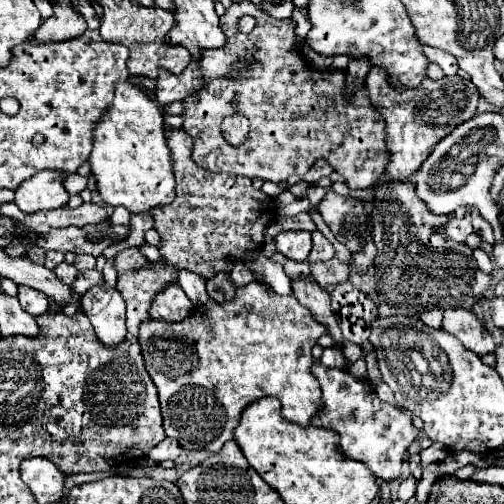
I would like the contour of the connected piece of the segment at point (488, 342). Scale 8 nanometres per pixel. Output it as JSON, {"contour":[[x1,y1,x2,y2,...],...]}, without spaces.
{"contour":[[447,309,443,313,443,329,457,337,465,349,477,355,493,353,495,349,491,333,469,309]]}

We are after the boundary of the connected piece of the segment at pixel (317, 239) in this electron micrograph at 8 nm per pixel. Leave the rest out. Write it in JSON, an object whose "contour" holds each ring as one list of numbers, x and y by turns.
{"contour":[[313,231,313,249,307,257,307,263,315,263,315,261,329,261,335,257,335,249,329,243,329,239,321,233,321,231]]}

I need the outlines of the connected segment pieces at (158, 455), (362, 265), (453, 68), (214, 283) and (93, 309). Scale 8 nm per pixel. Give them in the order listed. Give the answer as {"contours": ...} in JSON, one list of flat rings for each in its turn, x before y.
{"contours":[[[165,437,159,445,155,445,149,453,147,453,147,457,149,459,153,459,153,461,157,461,157,463,161,463,161,461,165,461,165,459,177,459,179,455,181,455,181,445,179,445,179,441,173,441,171,437]],[[369,231,369,235,367,235,367,243,365,243,365,251,355,253,351,261,353,261,361,271,365,271,365,269,373,263,373,257,375,257,375,245,373,245,373,241,371,241,371,231]],[[421,45,423,47,423,53,429,61,435,61,445,75,457,75,459,71,459,65,457,65,457,59,441,49,435,49,435,47,429,47,429,45]],[[217,273,215,277,211,277,207,281,207,293,213,301,219,301,219,303,227,303,235,297,235,283,231,281,229,273]],[[109,285,93,287,83,295,83,311,101,343,107,347,119,347,125,343,125,301,117,289]]]}

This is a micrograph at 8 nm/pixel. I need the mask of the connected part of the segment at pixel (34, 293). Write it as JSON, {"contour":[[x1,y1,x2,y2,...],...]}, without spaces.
{"contour":[[21,285,17,297,19,297,23,309,25,309,27,313,35,315,35,317,41,315,41,313,45,313,45,311,49,311,49,299,47,299,41,291,37,291,37,289,33,289,33,287]]}

